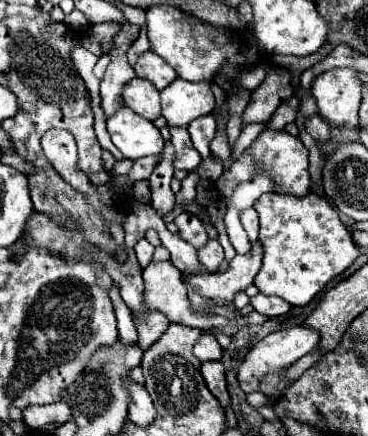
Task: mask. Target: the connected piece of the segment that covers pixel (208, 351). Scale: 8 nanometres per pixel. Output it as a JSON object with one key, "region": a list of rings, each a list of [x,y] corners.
{"region":[[[210,333],[202,335],[202,337],[196,341],[194,353],[196,353],[196,357],[198,357],[202,363],[204,363],[204,361],[220,361],[220,359],[222,359],[222,347],[220,347],[220,343],[216,341],[216,337],[210,335]]]}

